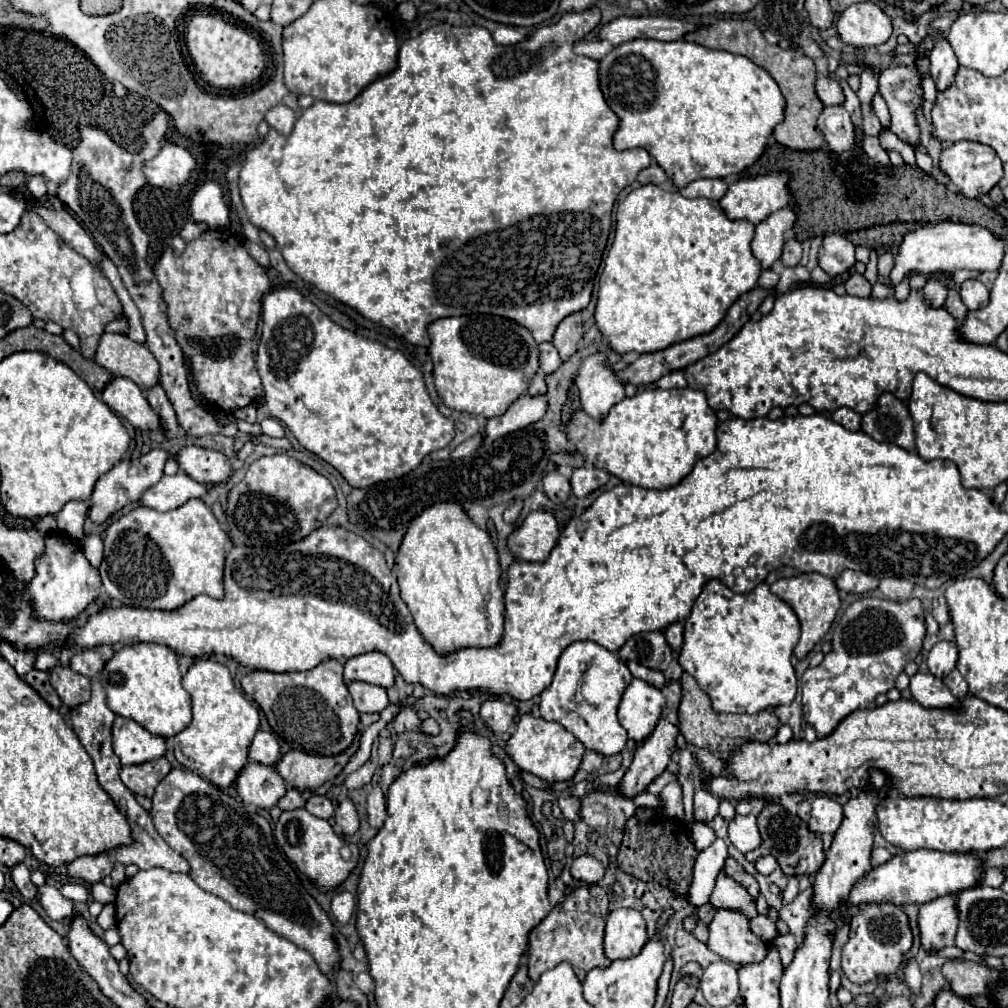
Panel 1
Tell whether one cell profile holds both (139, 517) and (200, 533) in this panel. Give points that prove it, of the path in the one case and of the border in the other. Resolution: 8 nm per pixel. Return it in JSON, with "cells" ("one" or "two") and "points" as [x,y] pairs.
{"cells":"one","points":[[162,520],[190,535]]}

